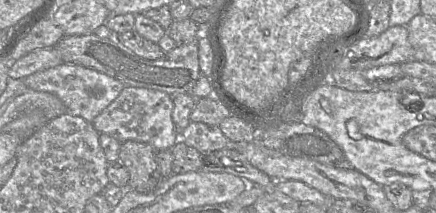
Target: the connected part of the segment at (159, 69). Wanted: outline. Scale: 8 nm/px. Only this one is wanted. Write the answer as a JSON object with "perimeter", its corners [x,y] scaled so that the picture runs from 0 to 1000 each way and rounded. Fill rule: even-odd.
{"perimeter":[[[218,160],[147,164],[126,225],[138,249],[147,296],[179,300],[216,324],[278,385],[287,408],[319,408],[360,423],[404,451],[431,437],[461,357],[454,286],[454,192],[406,211],[360,282],[337,282],[282,216],[266,169],[229,178]]]}

